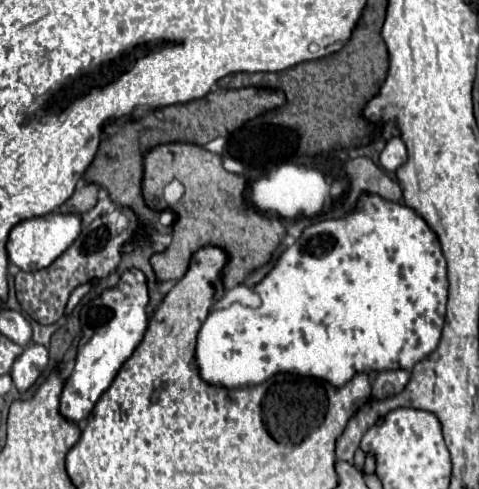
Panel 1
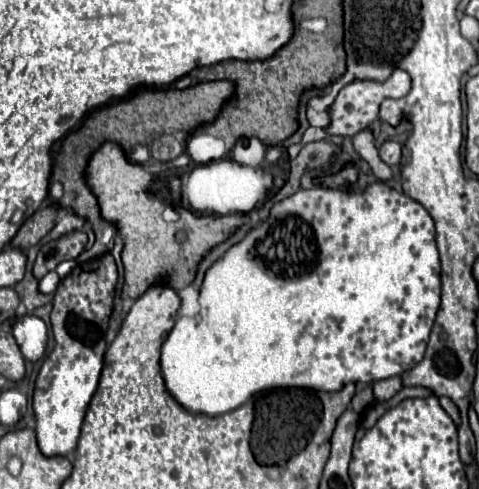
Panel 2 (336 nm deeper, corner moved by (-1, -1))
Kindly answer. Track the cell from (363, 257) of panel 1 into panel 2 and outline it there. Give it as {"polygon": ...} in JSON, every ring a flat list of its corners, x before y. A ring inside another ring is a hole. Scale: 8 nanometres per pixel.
{"polygon":[[376,182,366,186,366,190,340,190,340,188,312,188,298,190,294,196,278,202,270,218,262,228,248,232,248,236,232,246,208,272,200,290,200,312,194,318,178,318,170,336,162,346,160,366,168,392,192,414,220,416,238,406,242,406,252,394,270,388,312,388,322,392,342,390,348,382,376,382,390,376,398,376,426,352,430,330,434,326,440,308,440,256,436,248,434,220,422,204,408,198,402,192]]}

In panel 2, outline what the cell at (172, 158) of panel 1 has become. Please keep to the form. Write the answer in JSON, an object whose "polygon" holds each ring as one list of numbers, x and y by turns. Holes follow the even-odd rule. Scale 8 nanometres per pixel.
{"polygon":[[106,142,92,154,88,164,88,184,98,196,102,218,114,222,118,234,126,242,122,250,126,278,122,288,124,298,142,296,162,276,170,280,168,284,174,290,190,286,196,278,202,258,214,246,226,242,240,226,236,216,196,216,186,210,182,210,182,218,176,224,164,222,164,202,156,196,156,192,148,192,148,186,152,186,154,178,156,174,148,172,136,162,130,162,122,146,116,142]]}

